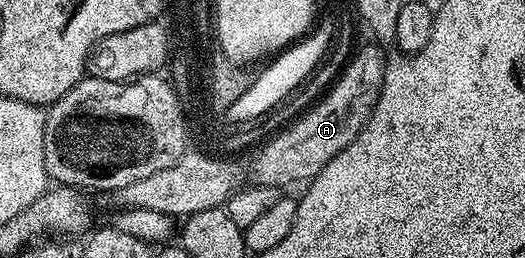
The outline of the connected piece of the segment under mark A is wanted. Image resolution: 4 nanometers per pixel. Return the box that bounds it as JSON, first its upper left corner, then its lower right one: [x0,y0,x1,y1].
[249,43,385,190]

